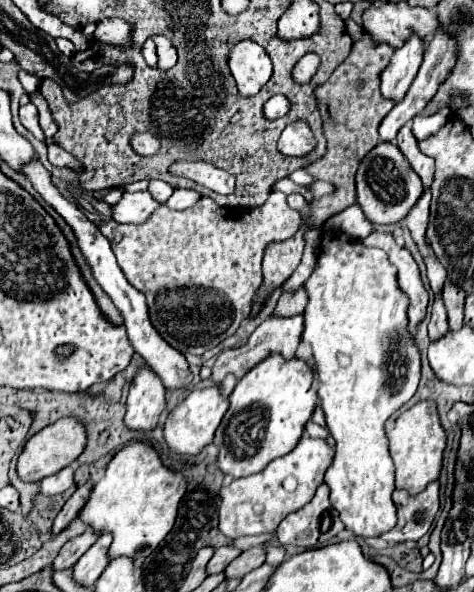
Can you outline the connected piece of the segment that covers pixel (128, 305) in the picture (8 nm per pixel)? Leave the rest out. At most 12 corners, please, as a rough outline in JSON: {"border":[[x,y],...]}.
{"border":[[39,159],[25,165],[37,193],[73,229],[93,277],[123,315],[129,341],[167,389],[193,375],[149,321],[109,241],[57,191]]}

